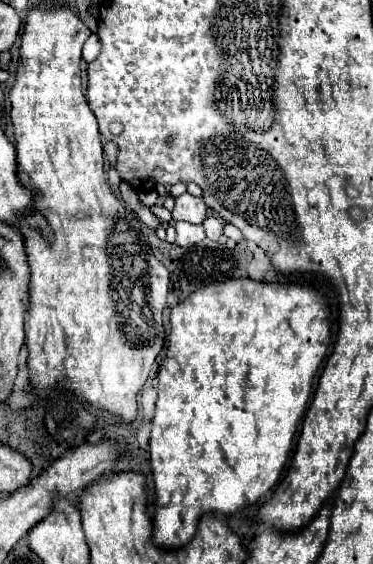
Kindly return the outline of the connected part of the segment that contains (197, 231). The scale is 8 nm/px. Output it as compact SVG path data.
M177 222L175 228L177 228L177 244L179 246L193 246L193 244L197 244L197 242L201 242L205 238L203 226Z

